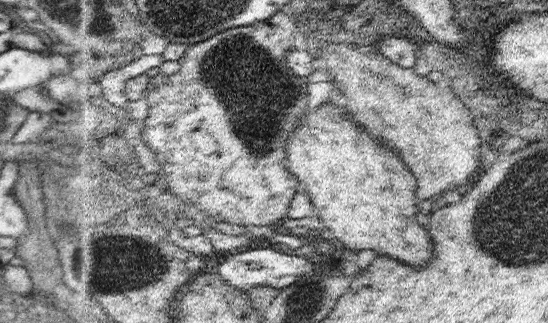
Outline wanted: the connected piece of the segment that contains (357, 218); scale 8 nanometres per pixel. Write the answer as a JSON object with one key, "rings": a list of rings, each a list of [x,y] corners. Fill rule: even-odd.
{"rings":[[[331,100],[303,117],[297,132],[290,138],[289,155],[291,170],[299,176],[300,182],[306,184],[305,188],[317,206],[321,221],[348,249],[358,252],[373,249],[416,267],[432,261],[434,239],[428,226],[424,227],[418,222],[419,179],[415,171],[401,158],[398,150],[379,140],[367,127],[356,122],[354,115],[339,100]]]}

